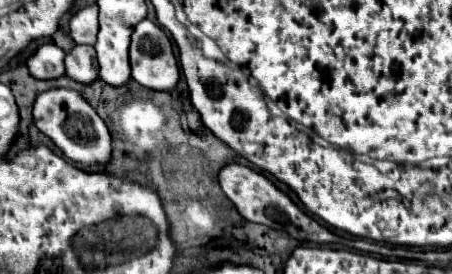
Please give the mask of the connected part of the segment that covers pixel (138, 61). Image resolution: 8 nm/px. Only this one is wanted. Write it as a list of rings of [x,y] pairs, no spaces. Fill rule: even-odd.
[[[141,20],[135,26],[135,32],[131,36],[131,48],[129,48],[129,58],[131,58],[131,76],[135,82],[139,82],[145,88],[151,90],[173,90],[179,80],[181,80],[181,70],[177,64],[177,58],[173,54],[173,42],[169,36],[151,20]]]

